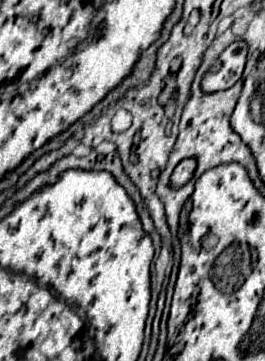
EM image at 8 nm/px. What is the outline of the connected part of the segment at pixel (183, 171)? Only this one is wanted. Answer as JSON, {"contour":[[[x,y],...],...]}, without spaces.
{"contour":[[[187,158],[187,160],[183,160],[183,162],[179,162],[179,166],[173,170],[173,176],[171,176],[171,184],[175,186],[175,188],[179,188],[179,186],[183,186],[191,176],[193,176],[193,170],[195,170],[195,160],[191,160],[191,158]]]}

